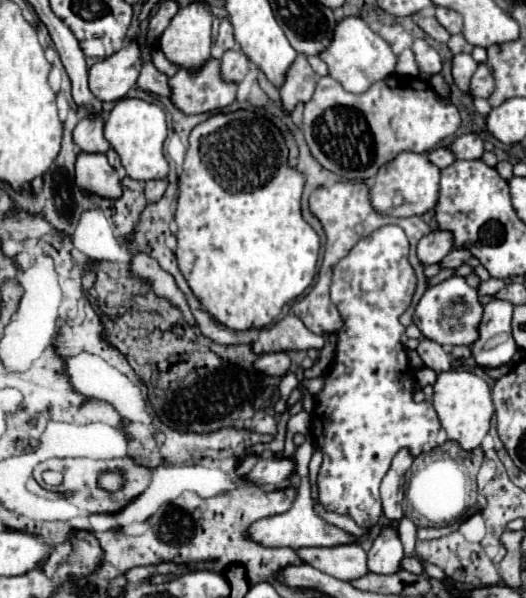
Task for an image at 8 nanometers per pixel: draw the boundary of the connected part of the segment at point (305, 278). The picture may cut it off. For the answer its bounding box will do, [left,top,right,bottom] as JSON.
[177,111,319,329]

